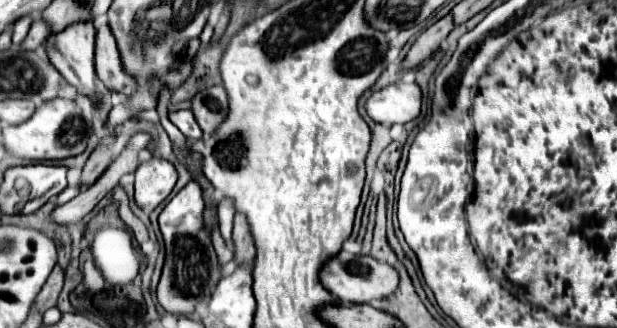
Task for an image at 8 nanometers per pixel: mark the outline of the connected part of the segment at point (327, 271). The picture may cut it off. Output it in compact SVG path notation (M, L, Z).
M338 252L322 264L320 282L326 284L326 290L342 304L364 304L368 300L390 296L398 286L398 274L392 266L378 262L372 256L350 256L348 252Z

